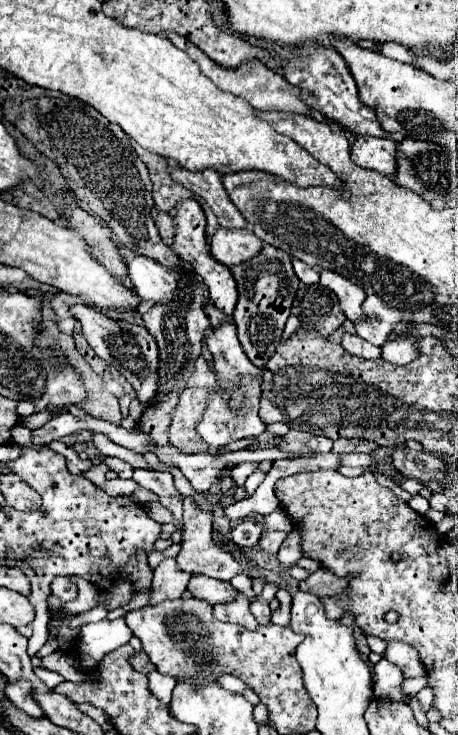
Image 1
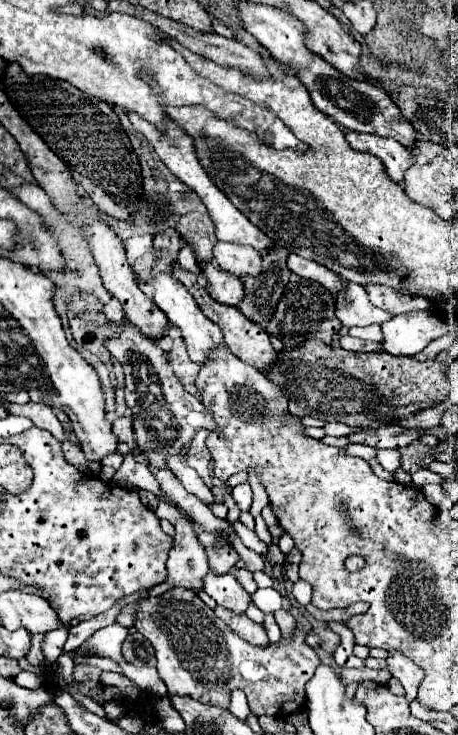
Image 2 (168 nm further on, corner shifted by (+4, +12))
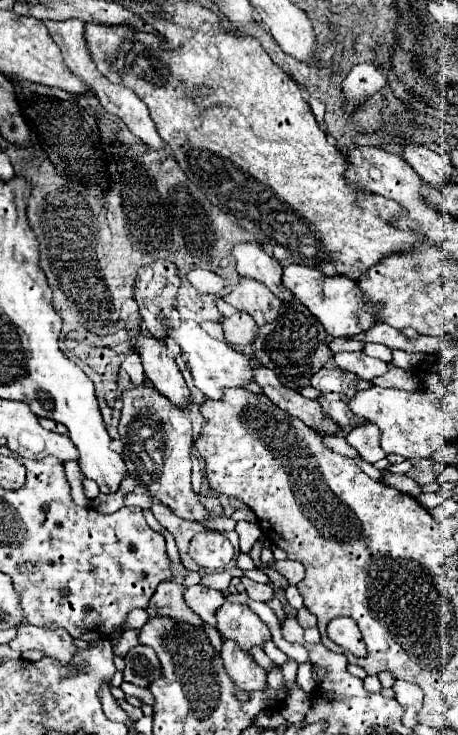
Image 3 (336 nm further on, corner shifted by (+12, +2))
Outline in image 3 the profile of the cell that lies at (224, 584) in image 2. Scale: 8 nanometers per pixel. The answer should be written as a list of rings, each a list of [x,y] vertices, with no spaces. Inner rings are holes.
[[[224,602],[218,608],[216,618],[218,618],[218,632],[222,636],[236,640],[240,650],[244,650],[246,654],[252,654],[254,646],[264,648],[264,642],[272,638],[268,624],[262,622],[260,616],[254,614],[244,604]]]

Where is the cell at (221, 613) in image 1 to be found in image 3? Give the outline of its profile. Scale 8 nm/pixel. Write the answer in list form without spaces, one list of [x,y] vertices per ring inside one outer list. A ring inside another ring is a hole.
[[[224,640],[222,644],[222,660],[226,674],[236,682],[238,688],[246,692],[256,692],[266,688],[266,672],[260,668],[252,658],[248,658],[246,652],[238,650],[234,640]]]

